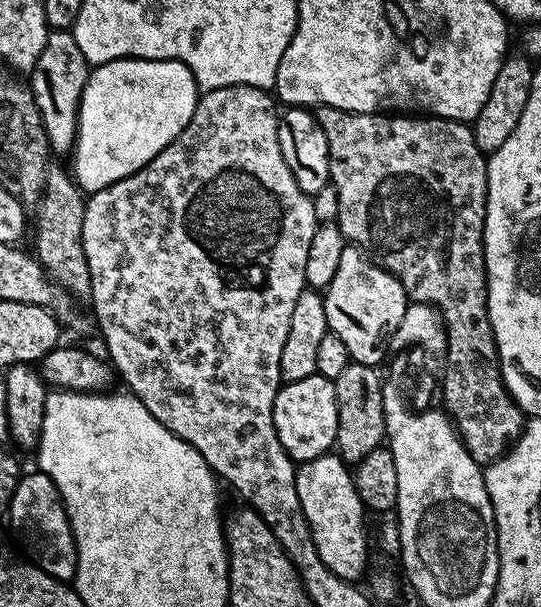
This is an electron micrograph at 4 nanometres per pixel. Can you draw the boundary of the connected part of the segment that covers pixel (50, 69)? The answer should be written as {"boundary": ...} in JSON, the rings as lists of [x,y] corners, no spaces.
{"boundary":[[[50,30],[45,39],[45,51],[41,51],[41,59],[37,59],[30,71],[29,88],[37,103],[37,111],[41,111],[41,123],[47,132],[47,143],[52,154],[70,154],[75,148],[79,104],[88,72],[87,60],[85,55],[81,55],[81,47],[77,47],[74,32]]]}

